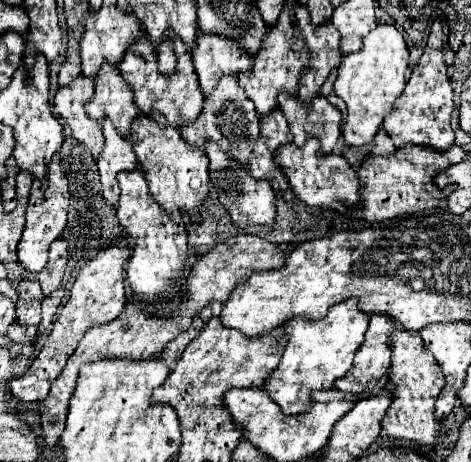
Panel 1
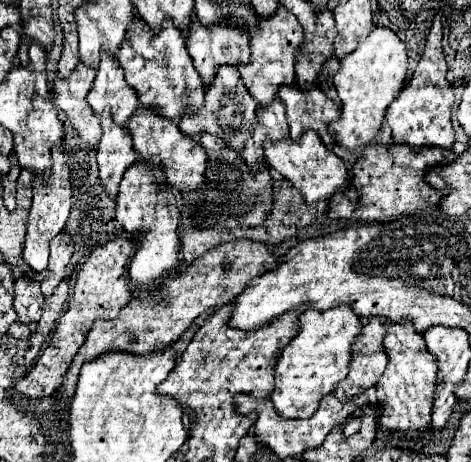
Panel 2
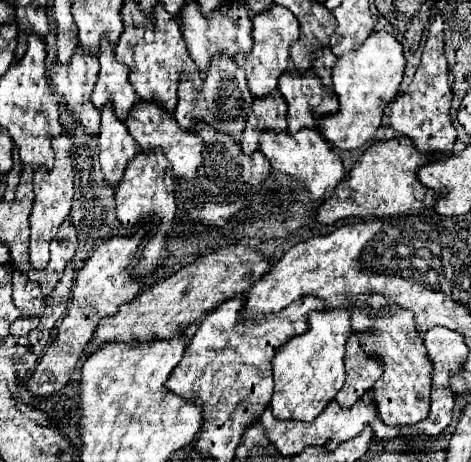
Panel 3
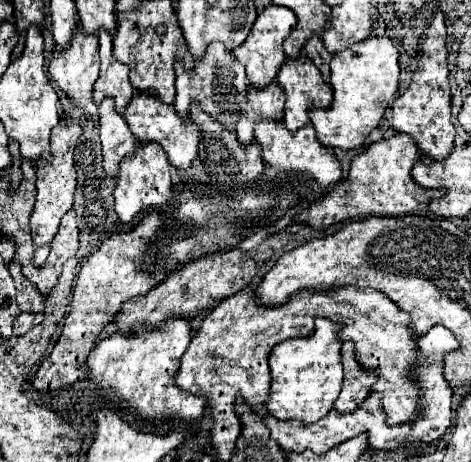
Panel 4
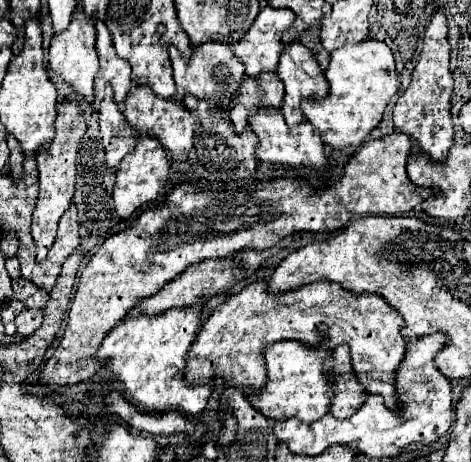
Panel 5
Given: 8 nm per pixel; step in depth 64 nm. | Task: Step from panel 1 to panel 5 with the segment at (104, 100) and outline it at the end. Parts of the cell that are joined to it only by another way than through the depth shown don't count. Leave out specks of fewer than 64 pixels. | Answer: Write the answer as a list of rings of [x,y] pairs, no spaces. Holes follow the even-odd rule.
[[[96,22],[96,30],[98,30],[98,38],[96,38],[96,50],[98,50],[98,58],[100,70],[98,75],[110,84],[112,92],[114,92],[114,100],[116,104],[122,108],[124,100],[132,88],[132,80],[130,80],[130,68],[128,62],[116,56],[116,50],[112,46],[112,36],[106,28],[104,22]]]

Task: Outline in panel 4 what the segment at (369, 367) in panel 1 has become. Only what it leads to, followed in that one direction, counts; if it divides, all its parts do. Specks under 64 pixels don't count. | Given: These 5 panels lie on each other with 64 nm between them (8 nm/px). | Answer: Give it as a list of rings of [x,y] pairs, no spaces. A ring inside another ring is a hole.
[[[346,340],[342,344],[342,364],[344,364],[344,382],[334,408],[354,410],[370,394],[372,384],[376,382],[376,374],[368,372],[362,364],[358,364],[352,340]]]

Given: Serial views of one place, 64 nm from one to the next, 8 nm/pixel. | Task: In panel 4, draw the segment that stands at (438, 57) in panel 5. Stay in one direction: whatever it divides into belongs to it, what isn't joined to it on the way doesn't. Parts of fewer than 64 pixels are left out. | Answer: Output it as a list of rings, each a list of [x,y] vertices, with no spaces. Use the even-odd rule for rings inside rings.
[[[438,12],[434,22],[426,30],[426,40],[422,44],[422,58],[418,70],[408,86],[408,90],[398,96],[392,104],[392,126],[396,132],[410,134],[418,150],[434,160],[444,160],[454,148],[454,124],[450,122],[450,84],[446,66],[446,26],[444,16]]]

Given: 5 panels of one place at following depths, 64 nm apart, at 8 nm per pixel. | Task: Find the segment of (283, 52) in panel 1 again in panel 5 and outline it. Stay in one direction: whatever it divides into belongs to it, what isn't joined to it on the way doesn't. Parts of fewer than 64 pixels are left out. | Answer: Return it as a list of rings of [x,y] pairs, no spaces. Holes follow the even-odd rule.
[[[266,6],[256,16],[252,28],[234,46],[234,54],[244,62],[246,76],[258,78],[262,72],[274,72],[282,54],[282,34],[294,24],[292,10]]]

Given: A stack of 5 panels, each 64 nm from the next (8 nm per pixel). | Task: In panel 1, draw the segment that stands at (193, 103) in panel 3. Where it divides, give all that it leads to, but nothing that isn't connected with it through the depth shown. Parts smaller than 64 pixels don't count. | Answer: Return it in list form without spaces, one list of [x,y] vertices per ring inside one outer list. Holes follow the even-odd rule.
[[[224,76],[218,82],[216,90],[206,96],[200,118],[190,126],[180,128],[180,132],[182,138],[192,146],[204,148],[208,142],[216,142],[232,160],[248,166],[248,160],[252,158],[252,144],[256,144],[256,140],[260,138],[260,120],[256,116],[252,100],[248,100],[244,90],[238,86],[238,80],[234,76]]]

